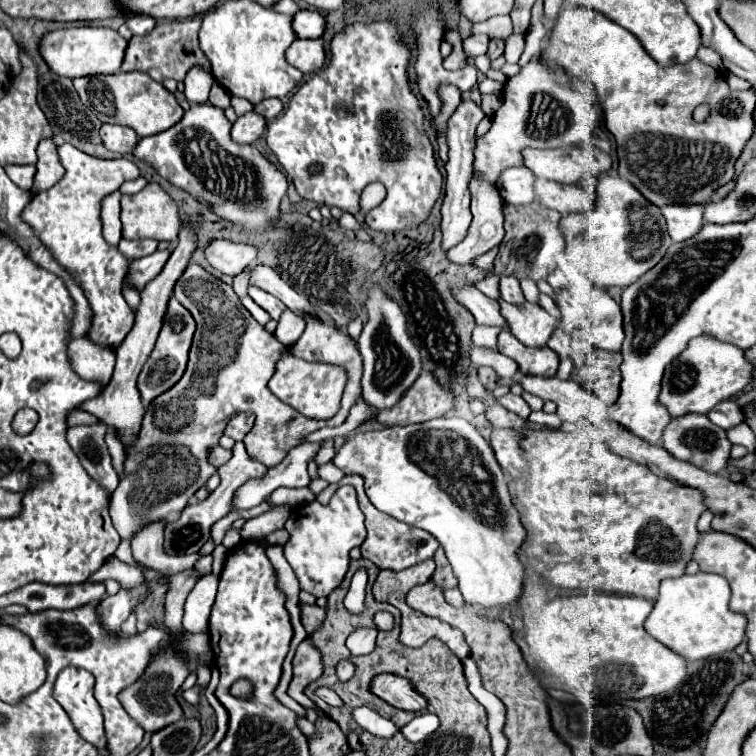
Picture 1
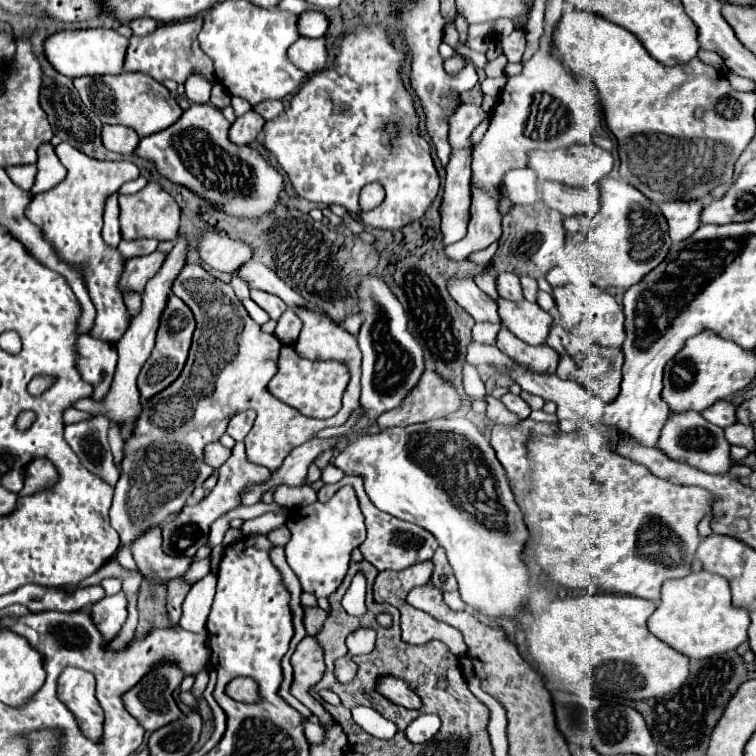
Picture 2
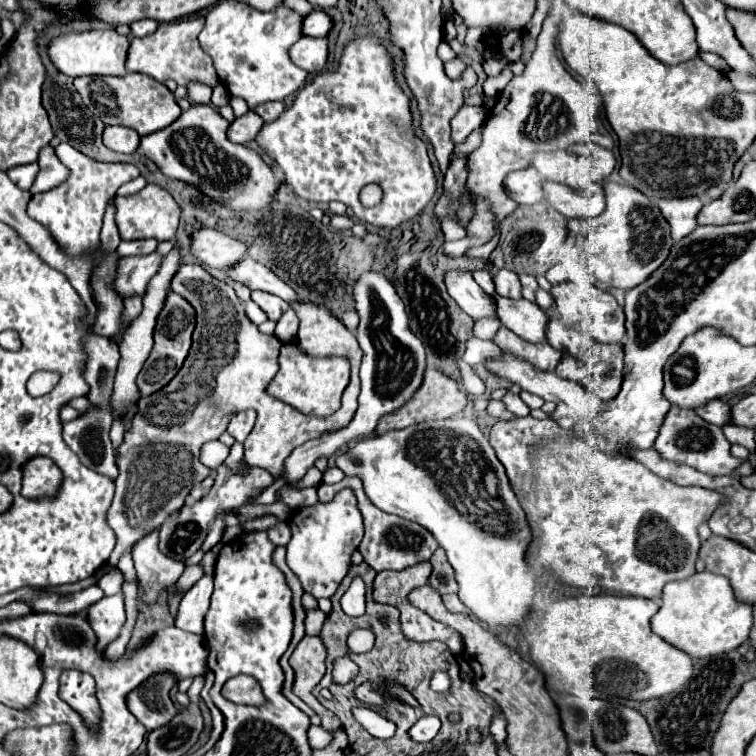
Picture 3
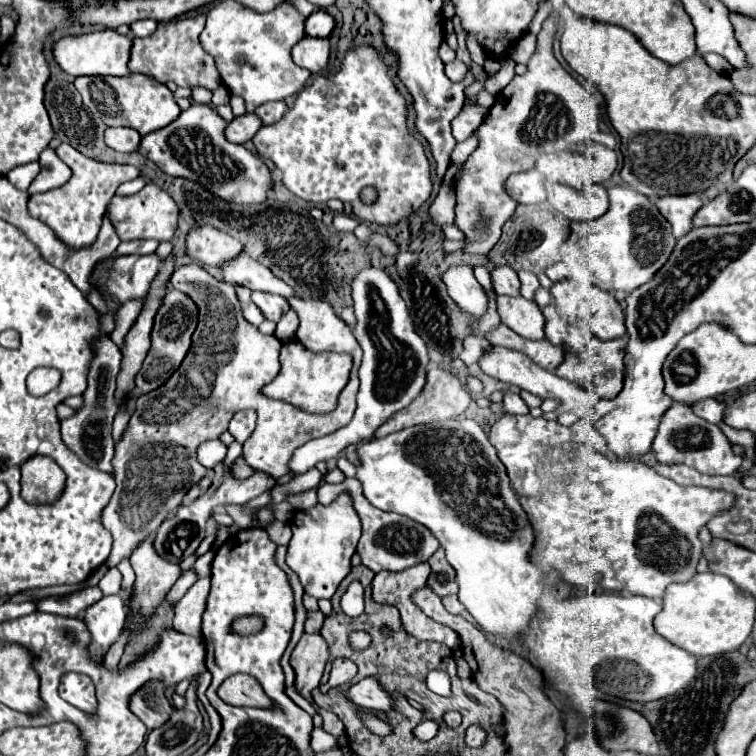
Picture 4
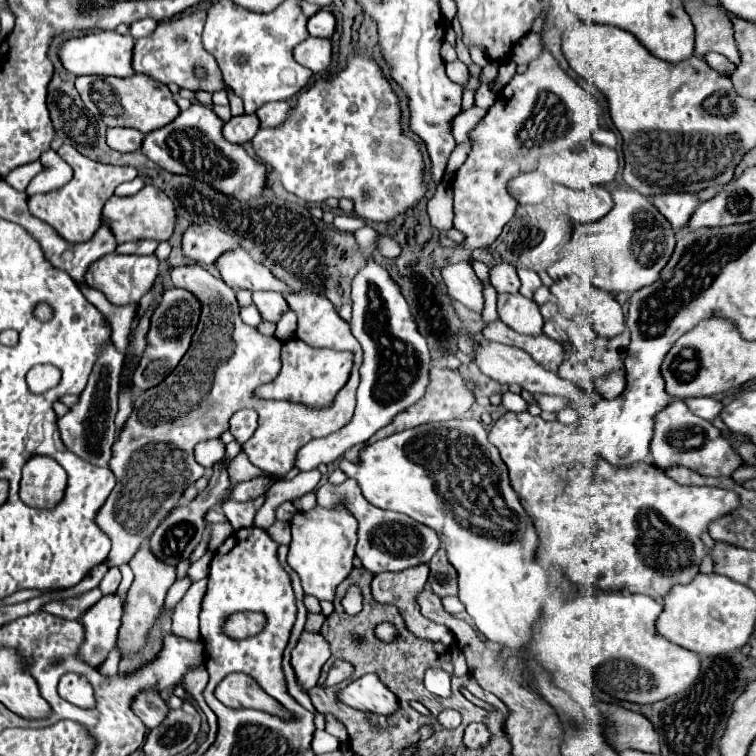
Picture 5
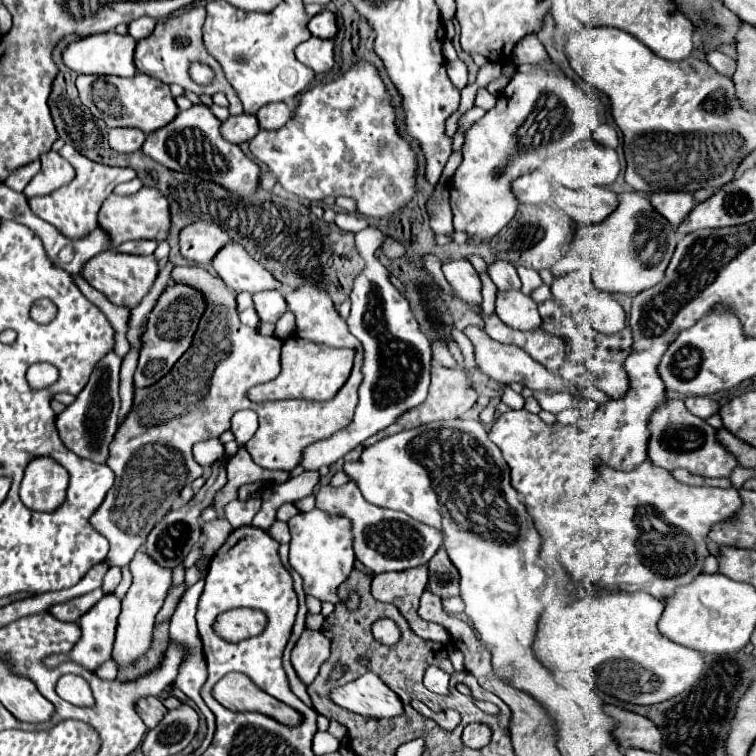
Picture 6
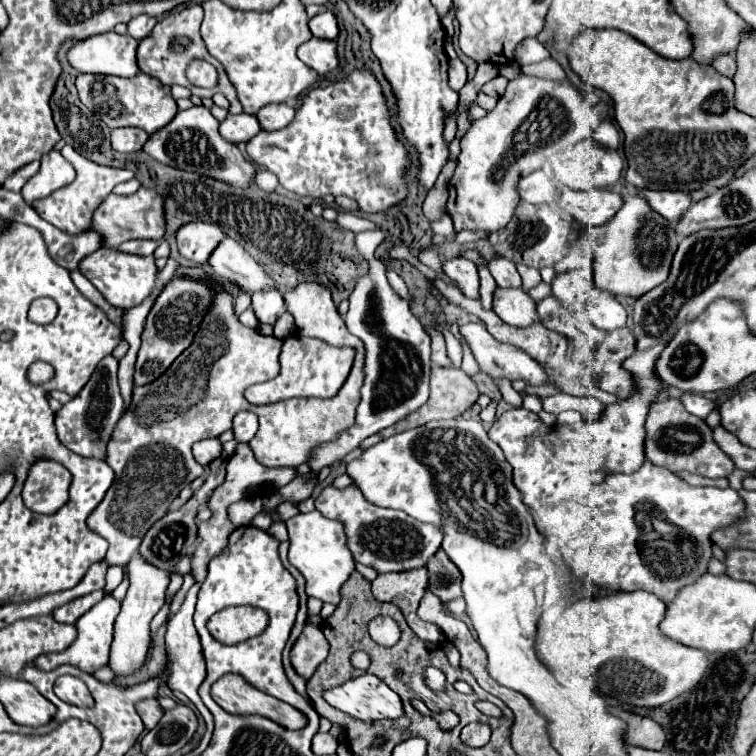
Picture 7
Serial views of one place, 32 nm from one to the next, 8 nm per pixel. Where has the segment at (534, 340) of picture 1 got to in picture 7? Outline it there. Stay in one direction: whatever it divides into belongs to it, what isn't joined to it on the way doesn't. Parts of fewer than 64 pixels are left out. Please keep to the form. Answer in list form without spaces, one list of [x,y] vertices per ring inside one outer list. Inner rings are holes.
[[[496,288],[492,310],[510,326],[526,328],[538,320],[534,300],[522,288]]]

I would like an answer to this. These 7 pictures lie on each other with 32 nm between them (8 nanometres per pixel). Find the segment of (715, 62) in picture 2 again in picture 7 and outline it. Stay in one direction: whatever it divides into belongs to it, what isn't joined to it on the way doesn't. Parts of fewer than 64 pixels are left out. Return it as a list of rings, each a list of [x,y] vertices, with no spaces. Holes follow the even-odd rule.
[[[720,56],[720,60],[716,60],[714,68],[726,76],[726,78],[734,78],[734,72],[736,72],[736,60],[732,56]]]

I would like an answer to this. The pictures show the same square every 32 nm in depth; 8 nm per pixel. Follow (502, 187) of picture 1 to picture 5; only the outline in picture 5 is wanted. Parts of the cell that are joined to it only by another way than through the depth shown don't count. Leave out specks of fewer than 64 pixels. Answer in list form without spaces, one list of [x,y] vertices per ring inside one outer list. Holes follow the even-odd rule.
[[[528,172],[512,178],[508,190],[520,204],[540,204],[548,198],[548,182],[540,172]]]

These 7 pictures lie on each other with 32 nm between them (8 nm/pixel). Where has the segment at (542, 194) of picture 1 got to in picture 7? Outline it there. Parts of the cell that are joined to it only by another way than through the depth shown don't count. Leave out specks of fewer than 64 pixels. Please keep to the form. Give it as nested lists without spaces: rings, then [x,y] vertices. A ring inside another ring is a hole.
[[[568,190],[568,196],[558,194],[556,202],[560,208],[564,208],[568,214],[572,214],[578,222],[586,226],[608,224],[624,204],[622,196],[612,190]]]

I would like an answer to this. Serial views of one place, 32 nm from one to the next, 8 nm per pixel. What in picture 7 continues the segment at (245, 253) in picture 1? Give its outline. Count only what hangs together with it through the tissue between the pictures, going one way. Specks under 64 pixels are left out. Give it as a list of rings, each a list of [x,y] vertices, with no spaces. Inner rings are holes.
[[[200,220],[188,222],[180,226],[176,232],[178,252],[194,264],[208,262],[212,248],[216,248],[216,244],[220,244],[222,238],[224,238],[224,232],[218,224],[208,224]]]

